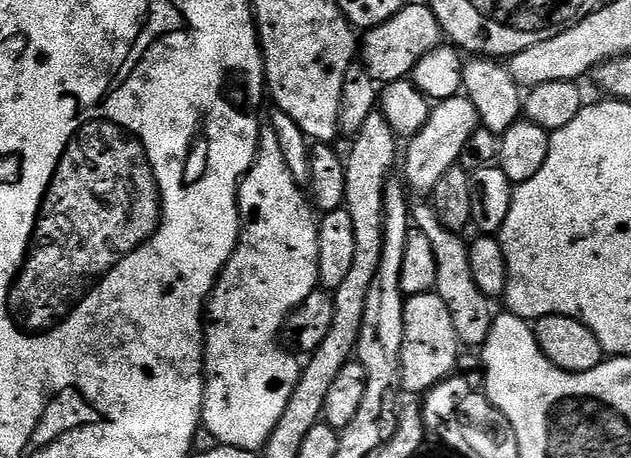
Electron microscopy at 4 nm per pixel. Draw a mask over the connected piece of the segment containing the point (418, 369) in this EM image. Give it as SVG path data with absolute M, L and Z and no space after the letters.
M435 292L414 294L404 304L404 339L400 353L400 385L412 394L423 395L453 373L462 344L454 332L450 308Z

